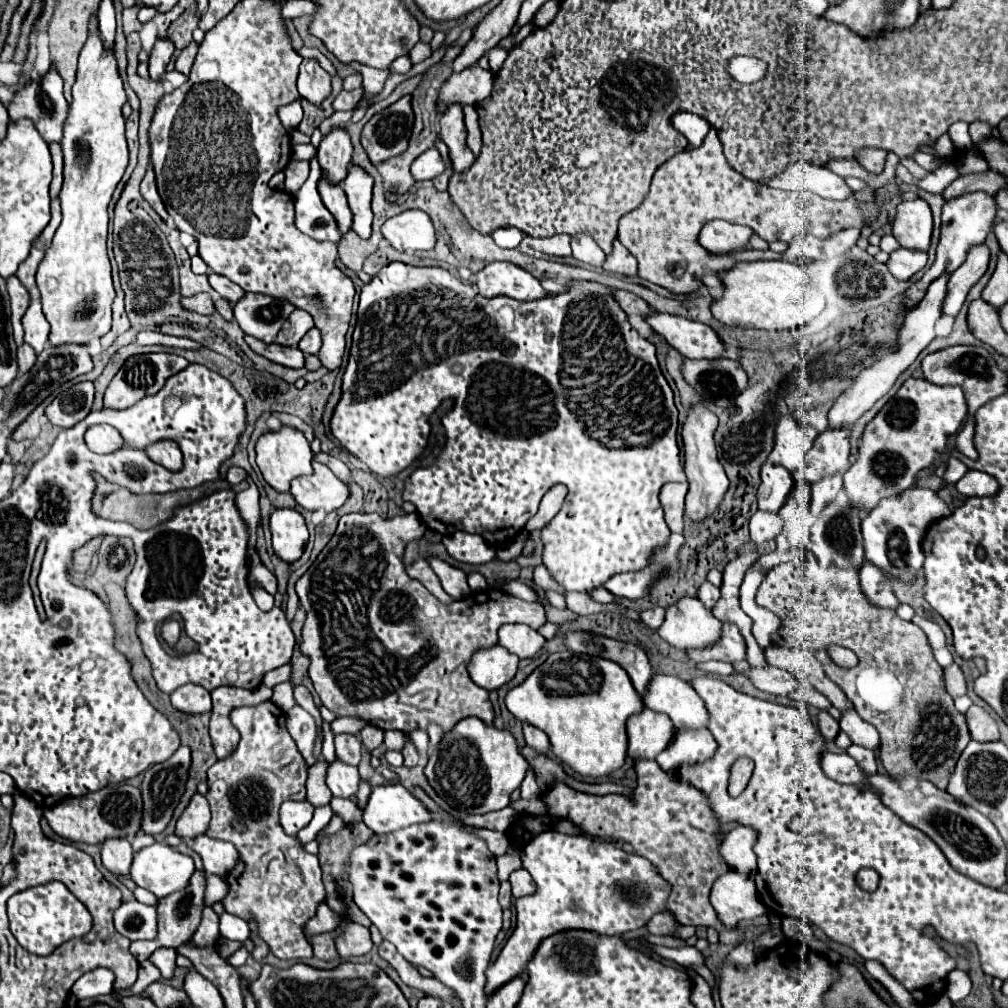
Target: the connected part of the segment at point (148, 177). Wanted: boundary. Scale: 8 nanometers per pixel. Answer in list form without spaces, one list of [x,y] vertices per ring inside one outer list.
[[[149,166],[147,168],[147,174],[145,174],[145,178],[143,178],[143,182],[141,182],[141,194],[143,194],[143,198],[155,208],[155,212],[163,218],[163,220],[167,220],[167,210],[165,210],[165,206],[163,206],[163,200],[161,200],[161,196],[157,194],[157,186],[155,186],[155,172],[153,172],[153,166]]]

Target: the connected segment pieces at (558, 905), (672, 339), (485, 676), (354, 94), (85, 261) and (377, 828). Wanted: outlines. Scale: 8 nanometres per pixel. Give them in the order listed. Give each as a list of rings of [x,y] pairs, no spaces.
[[[545,830],[525,844],[521,862],[533,876],[537,890],[531,896],[515,900],[517,924],[497,962],[487,968],[485,994],[523,972],[533,956],[533,948],[537,948],[543,936],[551,936],[565,928],[589,928],[593,932],[619,936],[645,926],[653,914],[663,912],[671,894],[669,882],[657,874],[647,858],[623,850],[619,842],[587,834],[569,836]]]
[[[655,312],[647,318],[649,326],[665,336],[669,346],[677,348],[687,358],[719,358],[725,352],[725,346],[717,332],[711,326],[705,326],[695,320],[687,320],[673,314]]]
[[[497,644],[493,648],[477,650],[473,654],[469,662],[469,674],[477,686],[491,692],[513,680],[517,672],[517,664],[519,658]]]
[[[358,88],[353,91],[342,90],[334,99],[332,106],[335,111],[348,111],[355,107],[355,104],[362,98],[363,89]]]
[[[93,14],[89,18],[89,38],[79,56],[73,102],[61,140],[65,156],[65,180],[59,194],[63,220],[37,270],[43,314],[51,324],[51,344],[89,344],[91,338],[103,336],[111,328],[115,288],[107,256],[107,206],[129,162],[125,118],[121,114],[125,102],[127,94],[115,50],[105,48],[99,32],[99,18]]]
[[[401,784],[373,788],[363,810],[363,822],[375,834],[387,834],[431,820],[433,814],[427,810],[427,806]]]

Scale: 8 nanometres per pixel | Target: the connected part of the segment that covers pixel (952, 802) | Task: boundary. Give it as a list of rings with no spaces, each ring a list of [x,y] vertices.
[[[825,752],[821,758],[821,768],[823,768],[825,776],[833,778],[835,782],[859,784],[863,788],[867,788],[867,786],[875,788],[881,794],[883,802],[889,804],[889,808],[895,814],[899,814],[907,824],[925,832],[943,850],[949,864],[957,872],[961,872],[985,886],[991,886],[991,888],[1001,888],[1007,882],[1007,876],[1005,876],[1007,846],[1005,846],[1001,834],[997,832],[995,824],[987,816],[977,812],[975,808],[957,802],[953,796],[949,796],[945,790],[937,788],[929,780],[909,778],[909,776],[905,780],[893,780],[887,776],[879,776],[879,774],[865,776],[859,770],[857,762],[845,752]]]

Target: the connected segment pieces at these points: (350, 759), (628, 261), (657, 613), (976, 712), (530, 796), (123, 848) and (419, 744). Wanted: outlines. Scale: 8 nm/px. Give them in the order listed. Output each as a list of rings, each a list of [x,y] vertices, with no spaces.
[[[335,734],[335,744],[337,744],[337,758],[345,760],[347,764],[357,766],[361,760],[361,740],[353,734]]]
[[[615,240],[613,252],[607,256],[603,270],[617,272],[623,276],[637,276],[637,260],[633,258],[633,254],[627,248],[623,248],[623,244],[619,240]]]
[[[649,608],[649,610],[643,610],[641,614],[641,622],[643,624],[647,624],[649,628],[659,628],[661,626],[661,622],[663,622],[663,618],[665,618],[665,608]]]
[[[971,706],[965,716],[967,716],[967,724],[969,724],[973,740],[977,740],[977,742],[995,742],[995,740],[999,740],[997,722],[981,706]]]
[[[529,770],[527,776],[525,776],[525,780],[523,780],[523,784],[521,784],[521,798],[525,798],[525,800],[535,800],[535,798],[539,798],[539,796],[541,796],[541,790],[537,788],[537,782],[533,780],[533,772]]]
[[[107,840],[103,844],[103,866],[117,874],[117,876],[129,876],[131,864],[133,864],[133,850],[129,840]]]
[[[411,732],[409,734],[409,738],[411,738],[411,742],[415,744],[415,748],[417,748],[417,752],[419,752],[419,756],[423,758],[423,762],[427,760],[427,744],[429,744],[429,738],[427,738],[427,732]]]

